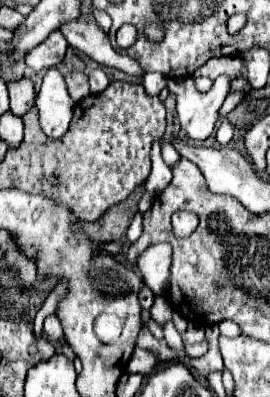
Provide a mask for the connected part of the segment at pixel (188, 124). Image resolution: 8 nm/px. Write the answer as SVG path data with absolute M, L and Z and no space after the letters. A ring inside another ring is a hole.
M221 75L215 79L211 91L201 93L191 77L169 79L167 87L177 95L181 127L191 139L205 141L207 137L211 137L219 117L219 109L231 91L231 81L233 77Z

